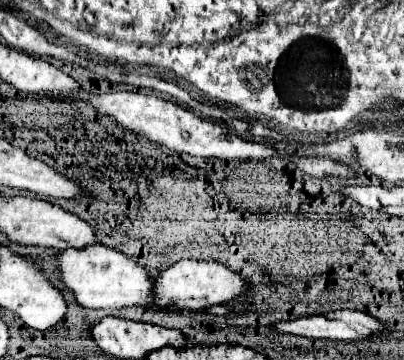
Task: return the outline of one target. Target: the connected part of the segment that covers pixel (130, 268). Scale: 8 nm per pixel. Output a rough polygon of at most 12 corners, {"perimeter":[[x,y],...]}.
{"perimeter":[[55,251],[83,307],[151,307],[147,271],[121,251]]}

